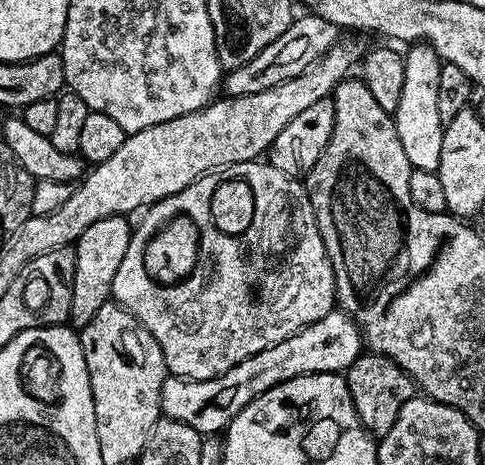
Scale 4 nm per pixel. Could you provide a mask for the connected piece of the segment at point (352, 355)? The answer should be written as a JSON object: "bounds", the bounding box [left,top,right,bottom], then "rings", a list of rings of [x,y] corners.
{"bounds":[160,309,364,437],"rings":[[[341,309],[329,311],[320,321],[312,321],[304,329],[292,333],[284,341],[272,345],[268,349],[260,349],[252,357],[240,361],[232,369],[220,373],[211,379],[182,379],[179,375],[167,374],[164,385],[160,389],[160,401],[162,402],[162,415],[167,419],[184,421],[184,425],[192,425],[202,436],[210,437],[230,426],[230,422],[247,407],[256,397],[260,397],[268,389],[288,381],[292,377],[311,375],[312,373],[342,373],[347,367],[363,354],[364,344],[362,332],[359,331],[357,323]]]}

